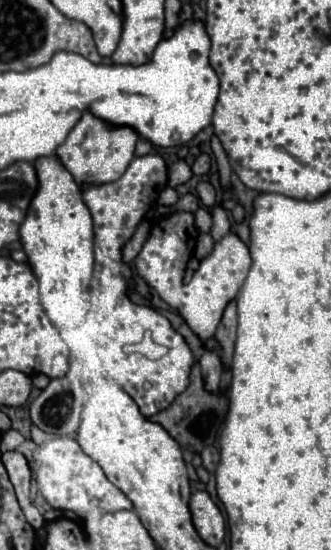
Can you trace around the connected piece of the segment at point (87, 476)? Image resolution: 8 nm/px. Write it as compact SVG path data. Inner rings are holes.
M35 425L31 427L32 437L44 437L44 444L37 444L33 440L25 440L19 447L18 451L27 458L32 472L36 476L36 486L44 500L56 508L56 510L70 510L78 518L84 516L102 516L106 512L118 512L118 510L130 510L132 502L128 496L118 490L102 472L102 468L88 458L82 448L78 446L76 439L72 436L54 436L40 430Z

